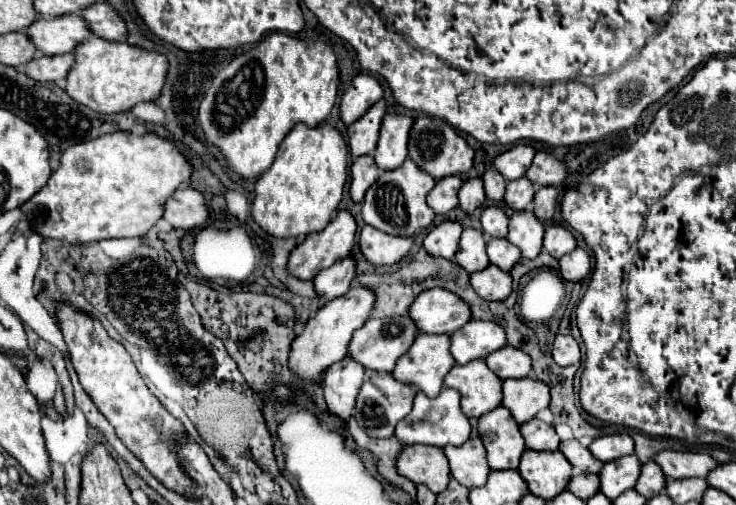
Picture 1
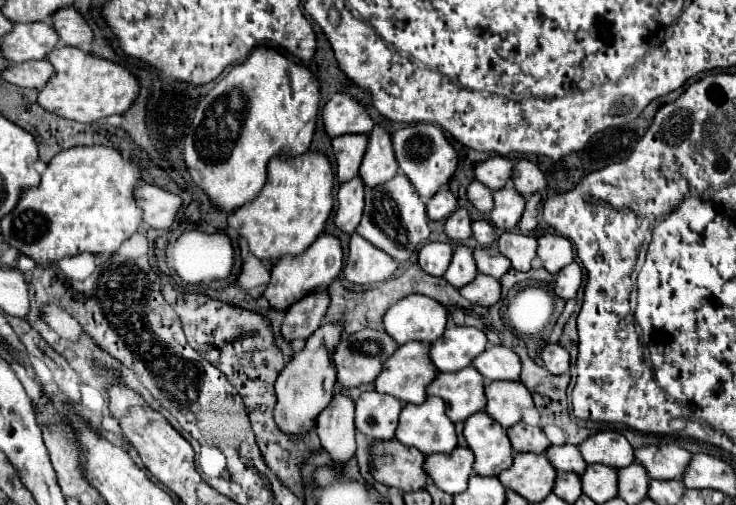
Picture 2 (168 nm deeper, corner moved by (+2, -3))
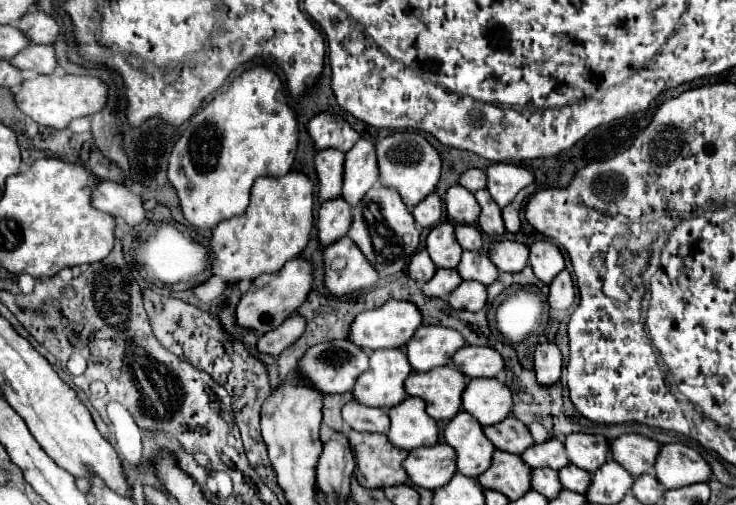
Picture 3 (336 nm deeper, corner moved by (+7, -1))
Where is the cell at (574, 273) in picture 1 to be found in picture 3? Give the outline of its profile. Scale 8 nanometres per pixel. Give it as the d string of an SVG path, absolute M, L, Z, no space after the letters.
M563 270L553 280L553 284L549 286L549 298L547 298L547 302L549 302L551 310L567 310L573 304L573 298L575 298L573 280L571 280L569 272Z

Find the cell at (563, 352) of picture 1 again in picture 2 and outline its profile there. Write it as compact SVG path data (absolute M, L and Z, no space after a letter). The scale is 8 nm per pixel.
M548 344L542 350L542 360L546 364L546 370L552 374L564 374L570 370L570 354L560 344Z

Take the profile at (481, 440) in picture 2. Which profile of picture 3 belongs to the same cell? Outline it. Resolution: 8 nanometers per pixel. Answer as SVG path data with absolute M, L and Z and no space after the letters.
M459 412L443 430L445 442L457 454L457 472L469 478L477 478L489 468L493 456L493 444L485 440L483 428L467 412Z

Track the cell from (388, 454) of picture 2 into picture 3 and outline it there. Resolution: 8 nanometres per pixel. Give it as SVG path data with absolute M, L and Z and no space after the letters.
M347 430L345 436L351 450L355 450L357 480L363 488L387 488L407 482L405 470L401 468L407 450L389 444L385 434L361 434Z

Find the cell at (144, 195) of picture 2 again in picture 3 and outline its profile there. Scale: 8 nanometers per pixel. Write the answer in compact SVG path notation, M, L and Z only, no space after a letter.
M101 180L95 186L91 206L101 212L109 212L113 218L121 218L129 226L137 226L145 218L141 196L111 180Z

